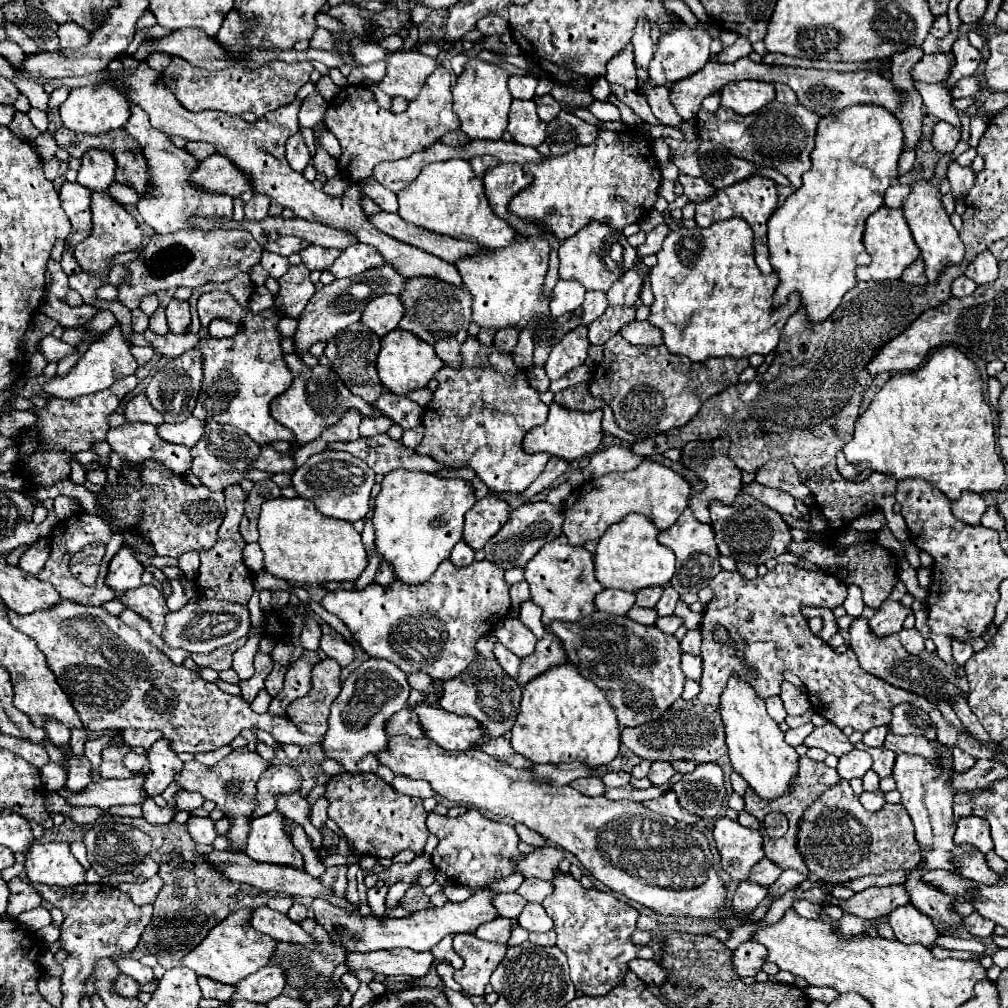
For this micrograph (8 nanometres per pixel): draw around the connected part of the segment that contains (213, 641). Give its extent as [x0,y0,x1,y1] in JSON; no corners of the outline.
[163,598,251,654]

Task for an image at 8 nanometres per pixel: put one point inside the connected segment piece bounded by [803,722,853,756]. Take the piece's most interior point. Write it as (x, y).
(829, 738)

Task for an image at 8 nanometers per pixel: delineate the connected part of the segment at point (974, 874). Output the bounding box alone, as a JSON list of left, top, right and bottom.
[953,852,1001,884]

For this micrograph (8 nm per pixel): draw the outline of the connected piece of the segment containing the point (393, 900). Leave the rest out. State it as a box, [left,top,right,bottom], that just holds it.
[387,882,409,908]

